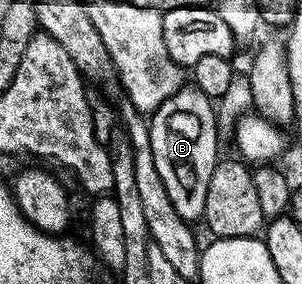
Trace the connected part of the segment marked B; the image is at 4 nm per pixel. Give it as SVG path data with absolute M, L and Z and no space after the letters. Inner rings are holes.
M194 86L184 87L182 92L169 98L149 118L153 166L165 182L165 190L173 208L188 222L203 220L205 198L209 194L209 178L221 159L221 139L216 120L216 105Z

